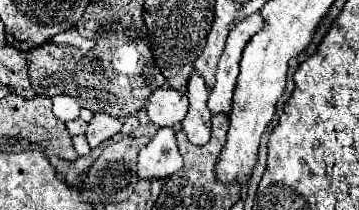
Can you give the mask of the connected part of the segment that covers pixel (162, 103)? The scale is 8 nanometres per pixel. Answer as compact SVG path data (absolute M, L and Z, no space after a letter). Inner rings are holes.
M159 87L149 97L145 109L147 109L147 117L151 123L159 127L165 127L165 125L173 127L183 121L187 107L189 107L187 95L181 95L179 91L171 87Z

